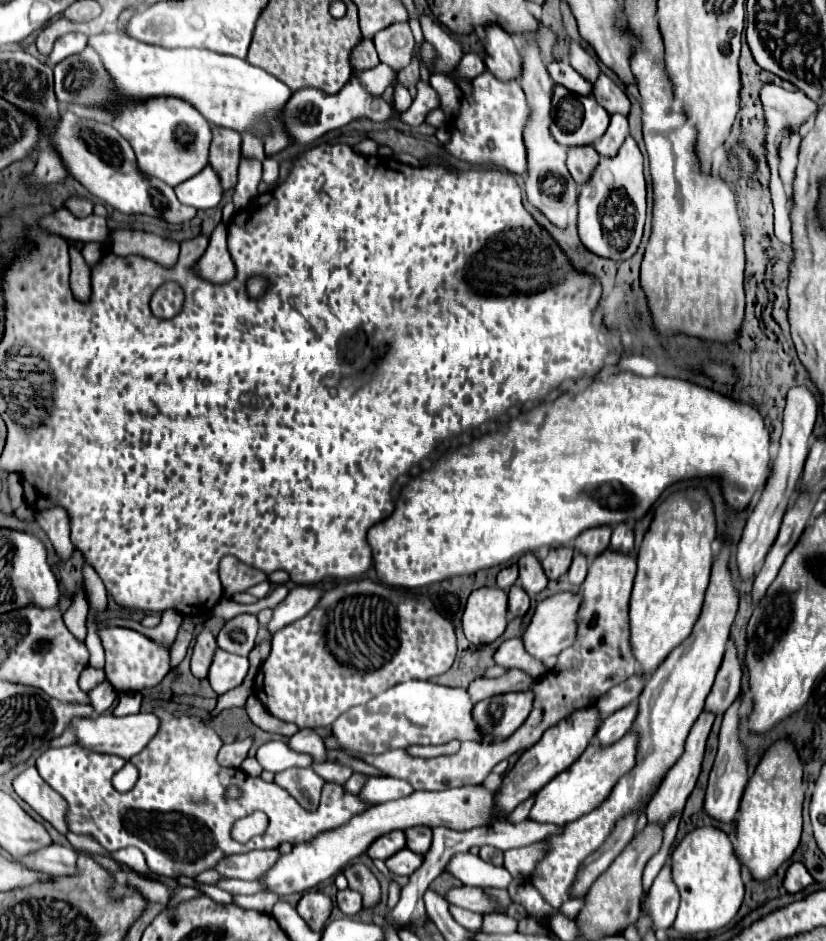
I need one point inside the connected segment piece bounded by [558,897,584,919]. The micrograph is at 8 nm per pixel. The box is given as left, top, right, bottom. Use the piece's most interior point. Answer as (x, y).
(571, 908)

